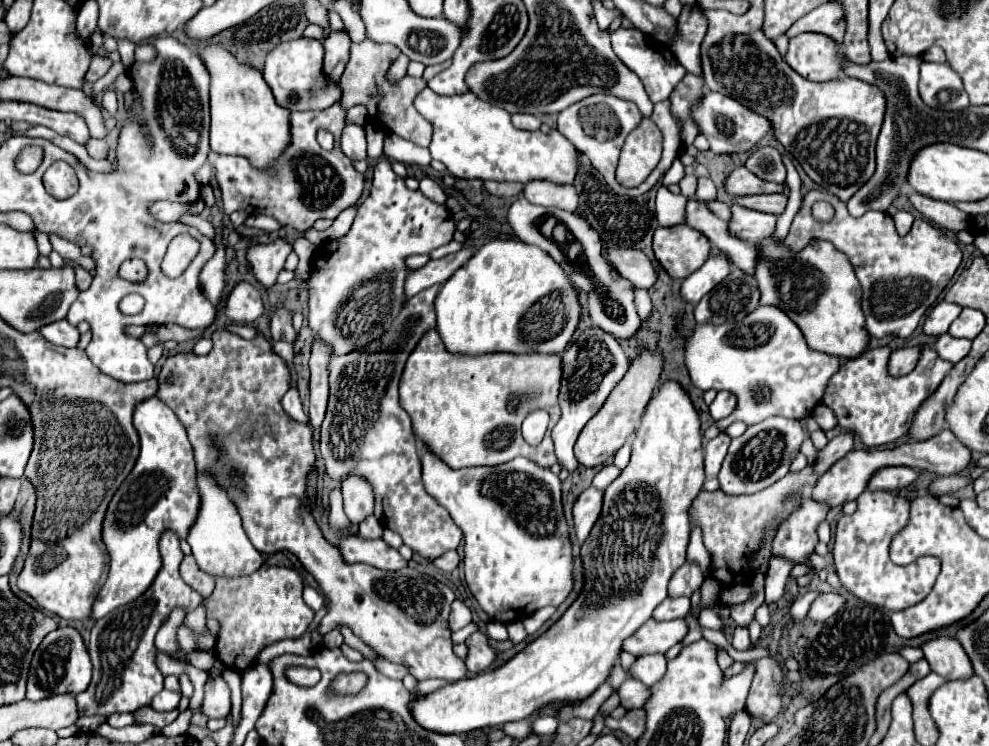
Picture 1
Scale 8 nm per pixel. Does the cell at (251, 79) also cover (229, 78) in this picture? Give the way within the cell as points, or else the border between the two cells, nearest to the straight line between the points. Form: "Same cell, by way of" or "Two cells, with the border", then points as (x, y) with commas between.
Same cell, by way of (239, 86)

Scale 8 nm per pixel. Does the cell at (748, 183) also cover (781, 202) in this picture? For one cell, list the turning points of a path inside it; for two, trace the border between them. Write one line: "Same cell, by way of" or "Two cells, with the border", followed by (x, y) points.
Two cells, with the border (731, 198), (738, 198), (741, 196), (750, 195), (783, 193)

